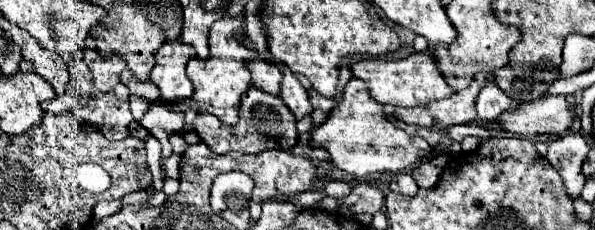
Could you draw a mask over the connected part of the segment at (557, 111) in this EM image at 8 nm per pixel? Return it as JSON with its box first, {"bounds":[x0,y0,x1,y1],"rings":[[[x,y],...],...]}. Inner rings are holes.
{"bounds":[496,95,574,135],"rings":[[[548,95],[532,103],[520,105],[514,111],[506,111],[496,119],[496,123],[516,135],[564,135],[570,129],[574,111],[568,107],[564,95]]]}

